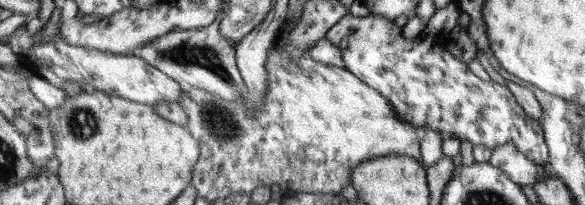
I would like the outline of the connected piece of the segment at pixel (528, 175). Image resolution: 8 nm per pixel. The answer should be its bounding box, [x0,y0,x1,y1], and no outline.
[489,143,552,188]

